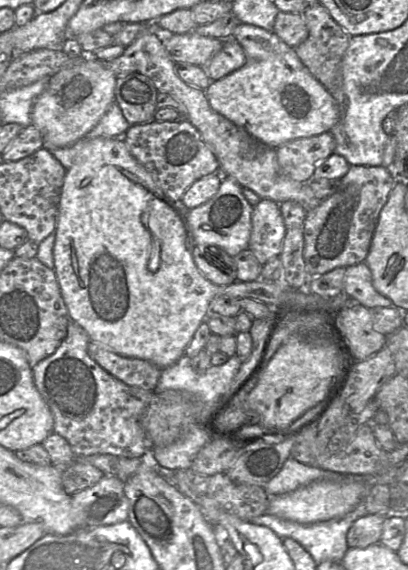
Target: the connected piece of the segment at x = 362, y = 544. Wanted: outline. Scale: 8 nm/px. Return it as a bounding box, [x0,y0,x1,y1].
[346,514,387,548]

